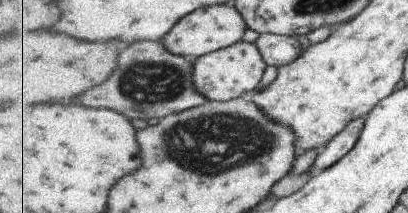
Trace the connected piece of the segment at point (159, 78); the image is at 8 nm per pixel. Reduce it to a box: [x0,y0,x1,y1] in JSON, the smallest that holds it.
[80,40,210,118]

